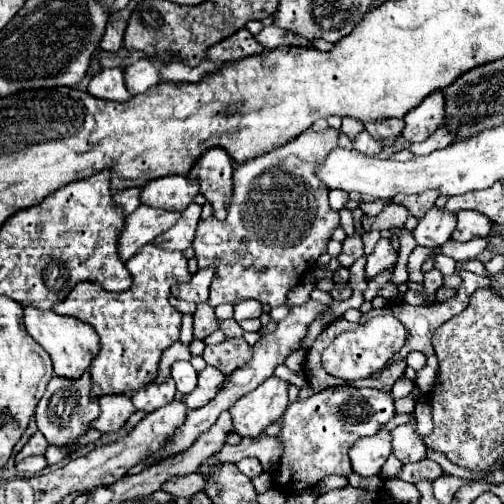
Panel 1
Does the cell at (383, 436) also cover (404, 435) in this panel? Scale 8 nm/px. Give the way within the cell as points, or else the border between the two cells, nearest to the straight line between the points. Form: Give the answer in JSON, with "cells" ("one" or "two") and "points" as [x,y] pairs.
{"cells":"two","points":[[393,453],[391,430],[394,429],[394,427],[405,425],[414,418]]}

